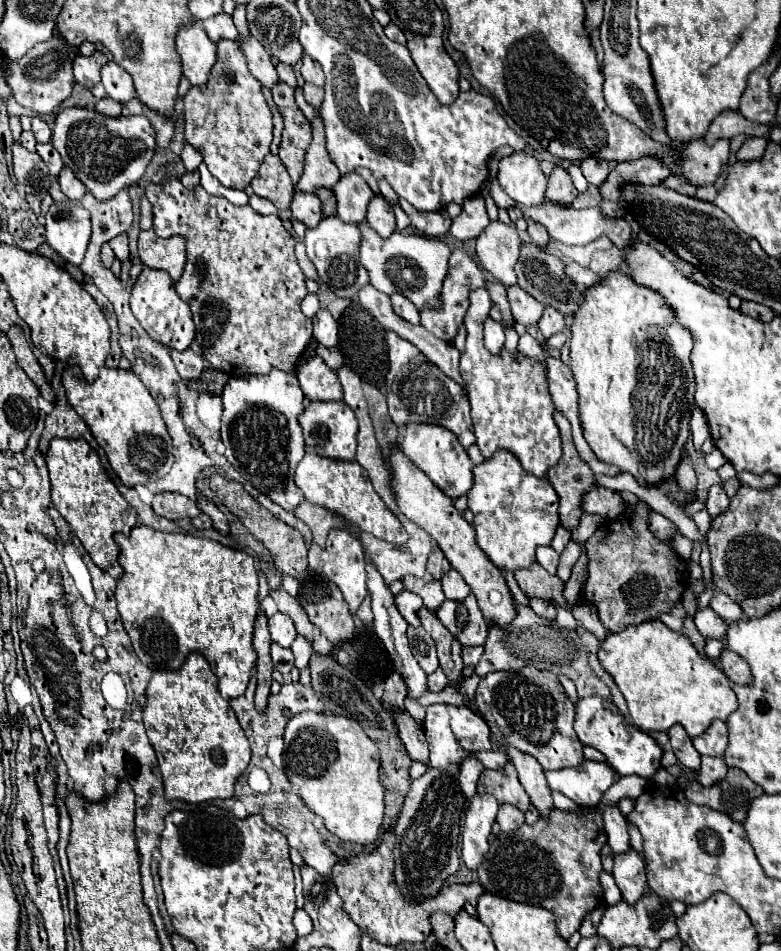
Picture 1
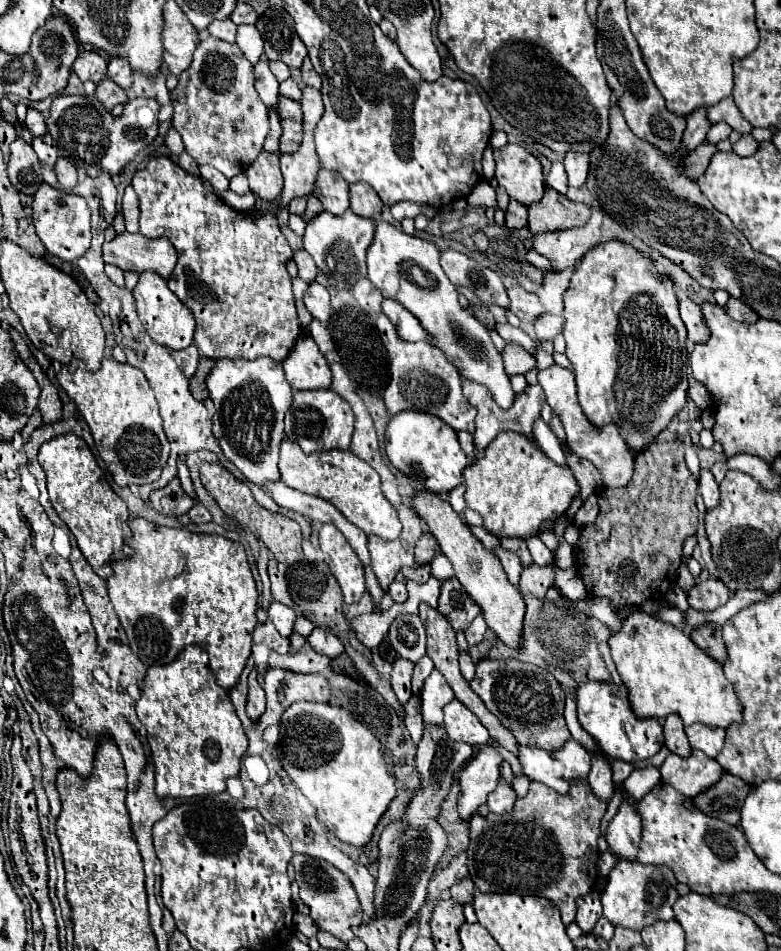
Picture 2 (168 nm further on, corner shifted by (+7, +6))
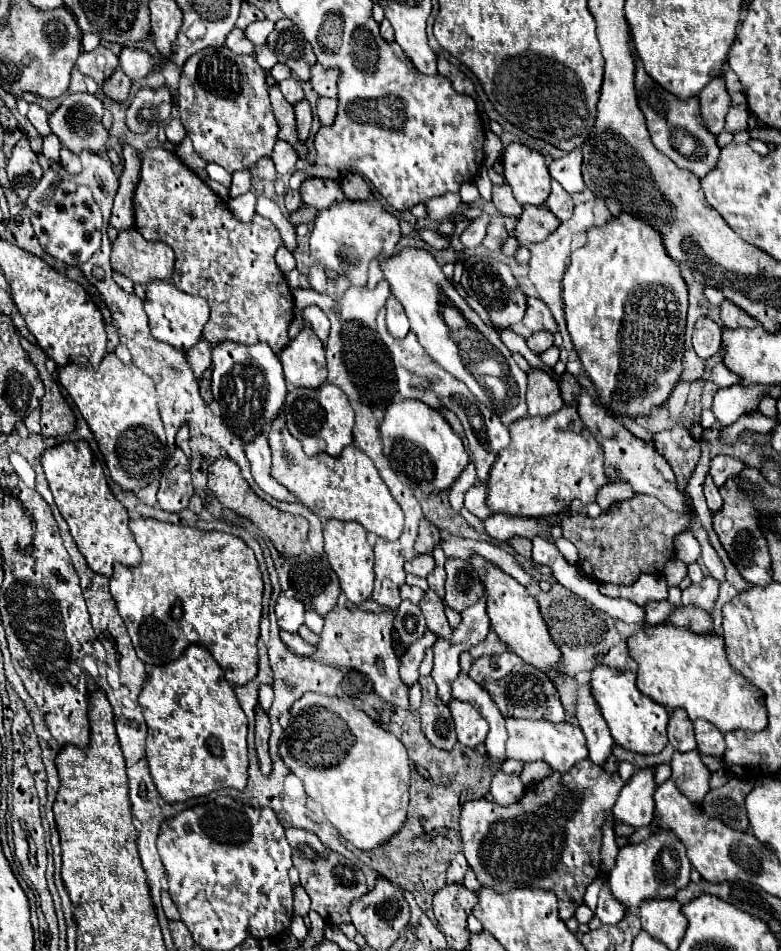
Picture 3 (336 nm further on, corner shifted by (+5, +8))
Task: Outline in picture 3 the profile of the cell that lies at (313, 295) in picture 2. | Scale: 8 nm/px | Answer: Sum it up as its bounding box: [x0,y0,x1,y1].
[307,264,327,294]

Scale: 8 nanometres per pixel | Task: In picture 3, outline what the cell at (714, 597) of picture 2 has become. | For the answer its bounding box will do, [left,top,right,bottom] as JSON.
[683,576,719,612]

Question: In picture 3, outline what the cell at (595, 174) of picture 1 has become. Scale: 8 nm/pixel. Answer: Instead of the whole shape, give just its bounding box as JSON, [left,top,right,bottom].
[549,148,585,192]

